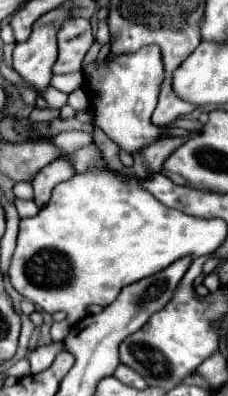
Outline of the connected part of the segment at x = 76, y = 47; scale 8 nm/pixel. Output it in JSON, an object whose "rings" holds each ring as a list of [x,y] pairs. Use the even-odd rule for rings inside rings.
{"rings":[[[72,18],[68,20],[58,36],[58,60],[52,68],[54,74],[70,74],[82,70],[82,60],[94,42],[90,20]]]}

